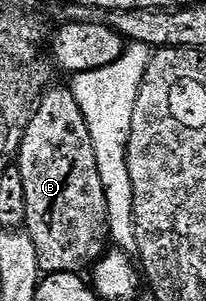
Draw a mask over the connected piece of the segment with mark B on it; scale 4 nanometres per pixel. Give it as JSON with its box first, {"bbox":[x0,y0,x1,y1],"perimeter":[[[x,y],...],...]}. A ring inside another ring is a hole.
{"bbox":[17,85,109,275],"perimeter":[[[66,85],[57,86],[48,89],[39,99],[35,114],[29,120],[29,128],[25,128],[25,136],[19,149],[17,165],[21,172],[21,181],[25,183],[27,209],[25,233],[33,240],[33,248],[37,248],[39,269],[44,275],[82,275],[83,270],[90,271],[109,249],[109,212],[105,188],[97,172],[97,156],[93,152],[89,124],[85,124],[85,116],[77,104],[75,93]]]}

